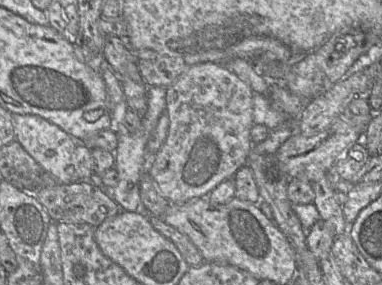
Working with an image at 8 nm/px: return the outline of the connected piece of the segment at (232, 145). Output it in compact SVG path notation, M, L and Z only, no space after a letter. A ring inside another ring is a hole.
M204 62L190 66L166 89L166 111L169 128L165 142L150 159L147 171L156 182L161 194L173 205L207 196L218 184L231 179L247 164L252 147L250 131L253 121L253 91L225 65Z

